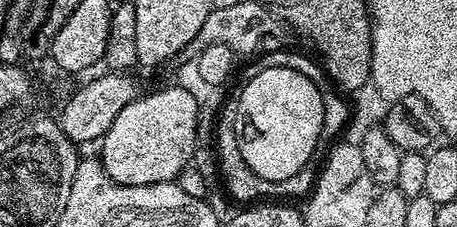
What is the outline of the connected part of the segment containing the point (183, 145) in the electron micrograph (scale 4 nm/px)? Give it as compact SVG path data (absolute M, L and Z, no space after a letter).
M181 86L154 94L142 93L119 116L99 143L99 157L107 176L124 186L172 182L190 165L197 146L197 98Z

